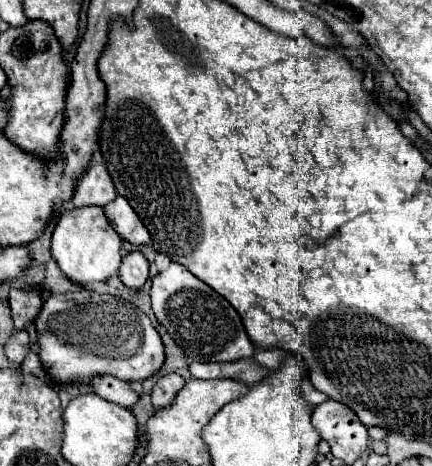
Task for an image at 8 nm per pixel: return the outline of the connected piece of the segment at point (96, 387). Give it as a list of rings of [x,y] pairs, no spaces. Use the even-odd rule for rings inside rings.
[[[99,375],[91,381],[91,387],[93,391],[111,401],[111,403],[117,403],[117,405],[123,405],[127,409],[131,409],[137,401],[139,401],[139,395],[129,387],[127,381],[121,381],[117,377],[111,377],[111,375]]]

